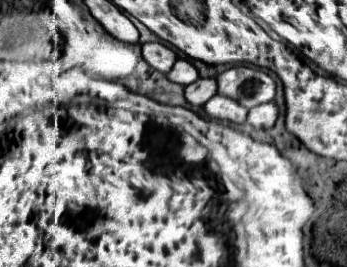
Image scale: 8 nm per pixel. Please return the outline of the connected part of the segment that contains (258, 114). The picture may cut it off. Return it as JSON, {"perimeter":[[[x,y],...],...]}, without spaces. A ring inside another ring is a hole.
{"perimeter":[[[268,101],[266,105],[256,105],[254,109],[248,111],[248,123],[256,129],[270,129],[276,123],[278,117],[278,109],[274,101]]]}

